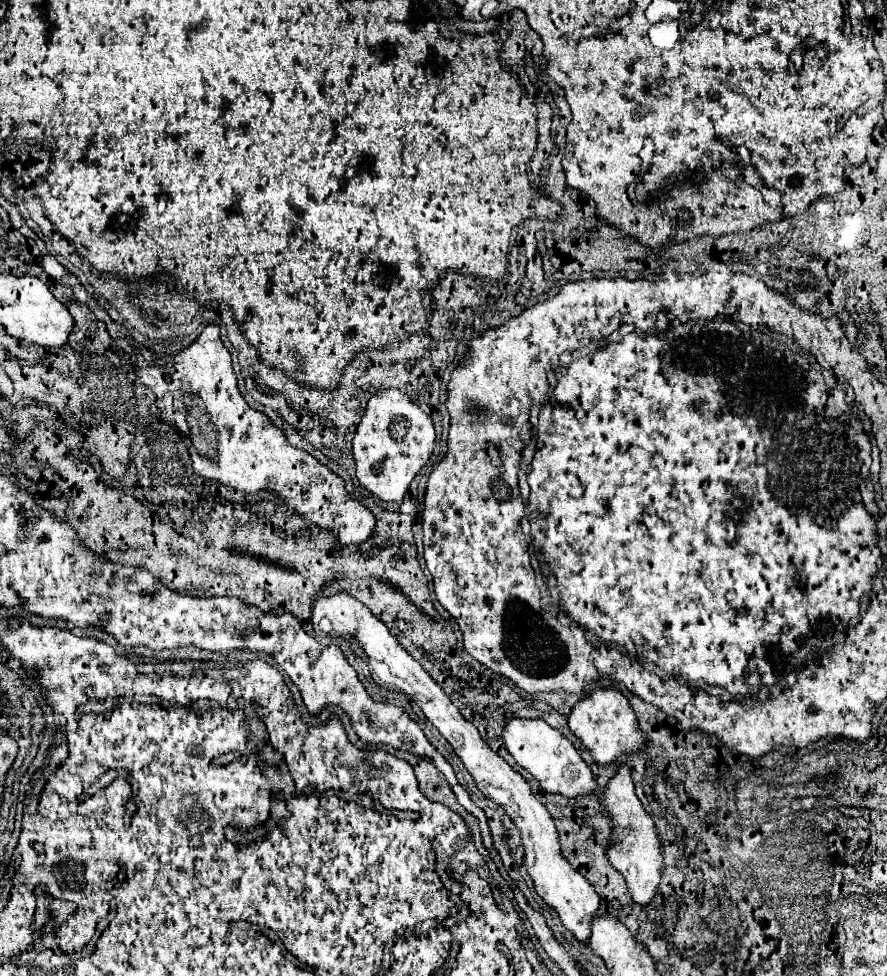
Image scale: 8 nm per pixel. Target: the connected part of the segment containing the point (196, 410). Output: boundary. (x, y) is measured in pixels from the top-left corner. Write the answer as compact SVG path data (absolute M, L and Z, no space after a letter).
M112 320L104 324L112 340L130 356L142 384L156 394L162 420L182 434L198 476L246 494L258 494L260 490L272 492L304 520L322 530L332 530L342 546L362 544L376 532L374 514L346 494L340 476L320 464L312 454L290 446L284 432L266 414L246 404L236 386L230 352L218 336L220 326L206 326L186 350L160 358L134 342L122 324Z

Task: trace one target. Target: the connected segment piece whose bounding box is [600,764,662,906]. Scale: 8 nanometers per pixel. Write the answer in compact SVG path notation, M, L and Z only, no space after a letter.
M622 764L616 770L616 774L608 780L606 788L602 790L600 804L604 806L604 810L608 812L608 816L612 820L612 836L610 836L610 844L606 848L610 866L616 868L624 876L624 882L634 898L634 904L646 906L654 898L654 894L658 890L658 882L660 882L660 870L662 870L660 838L656 834L652 818L644 812L640 800L634 794L632 774L626 764Z

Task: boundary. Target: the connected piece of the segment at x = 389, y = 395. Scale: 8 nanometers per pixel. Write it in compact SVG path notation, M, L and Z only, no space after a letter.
M400 390L374 394L368 400L366 412L352 440L358 486L384 502L400 502L414 476L428 462L434 448L434 436L430 416L424 414L418 404L410 402L406 394Z

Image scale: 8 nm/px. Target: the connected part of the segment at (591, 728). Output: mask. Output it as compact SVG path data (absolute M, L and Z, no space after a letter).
M596 688L590 696L582 698L572 706L568 726L574 736L590 750L592 758L600 766L608 766L618 754L642 752L646 738L638 728L638 720L626 700L626 696L616 688Z

